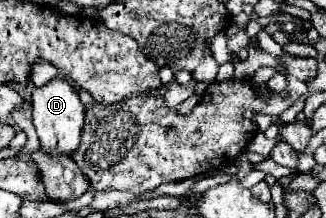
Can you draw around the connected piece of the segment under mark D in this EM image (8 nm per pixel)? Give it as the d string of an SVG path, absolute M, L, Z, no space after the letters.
M54 78L42 88L36 88L32 94L32 122L36 126L42 152L48 156L70 156L80 146L82 138L82 126L84 126L84 114L86 108L78 98L78 92L74 86L70 86L68 80Z

